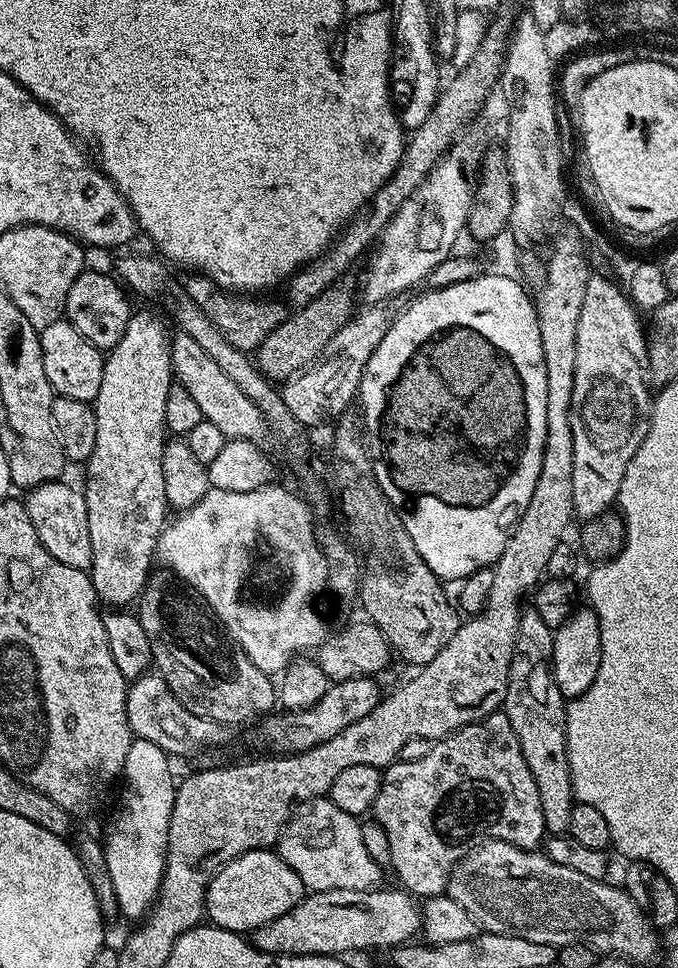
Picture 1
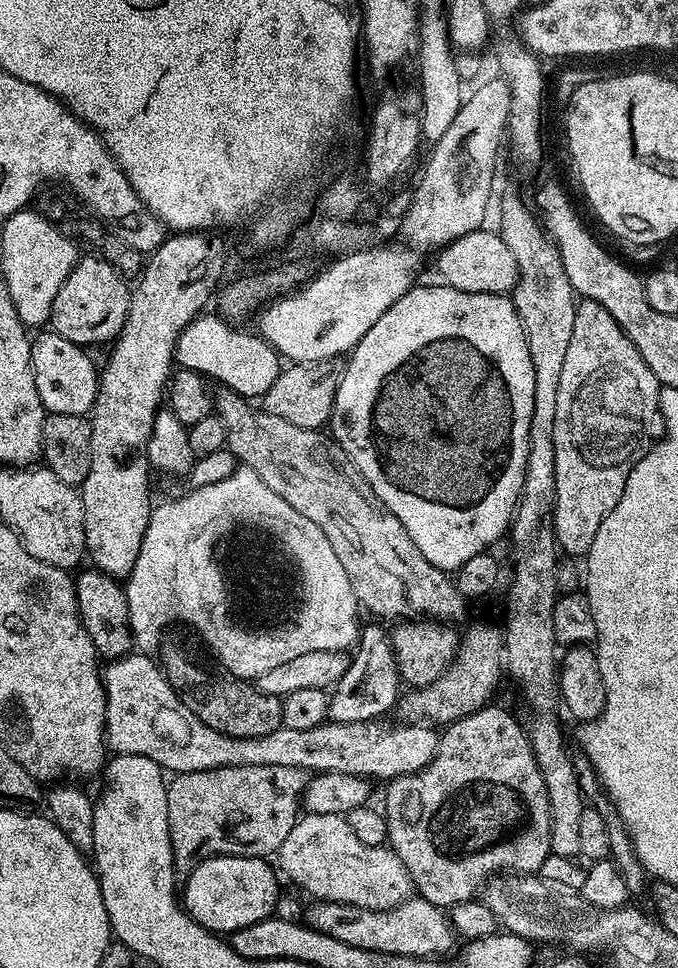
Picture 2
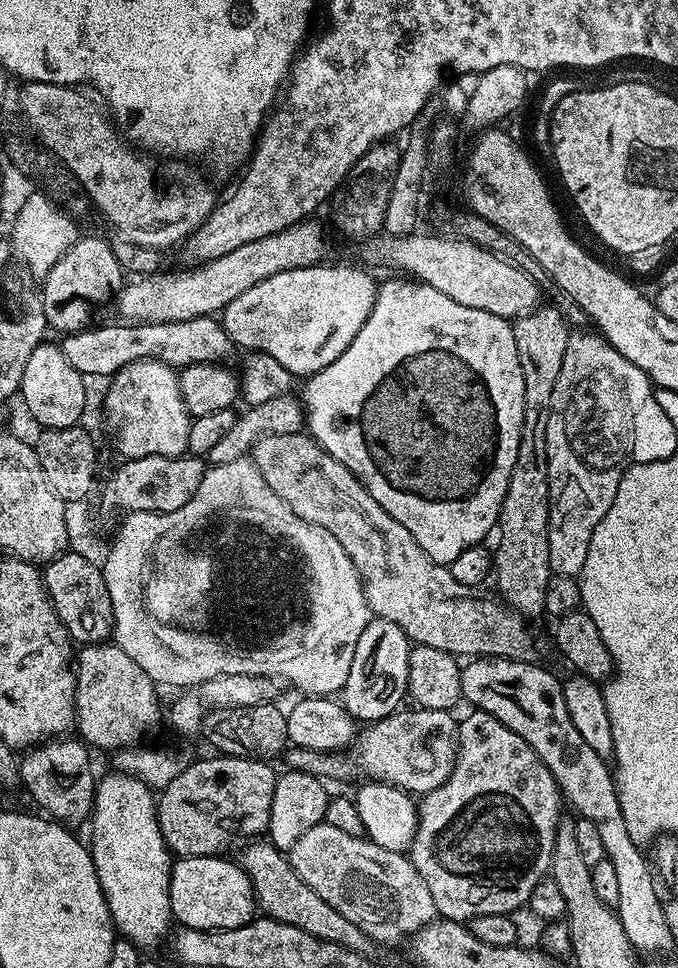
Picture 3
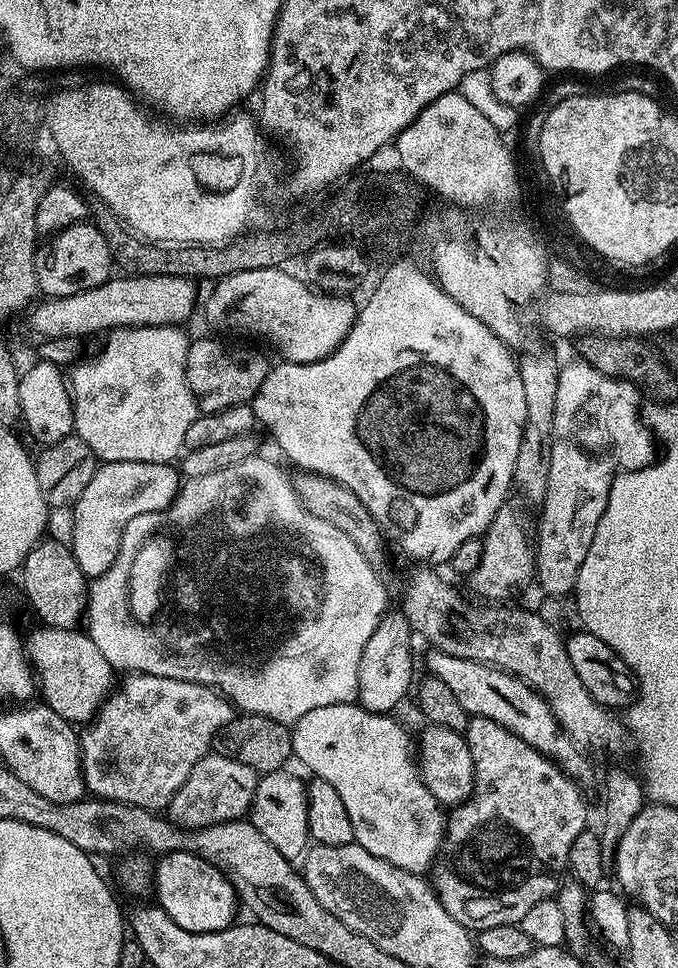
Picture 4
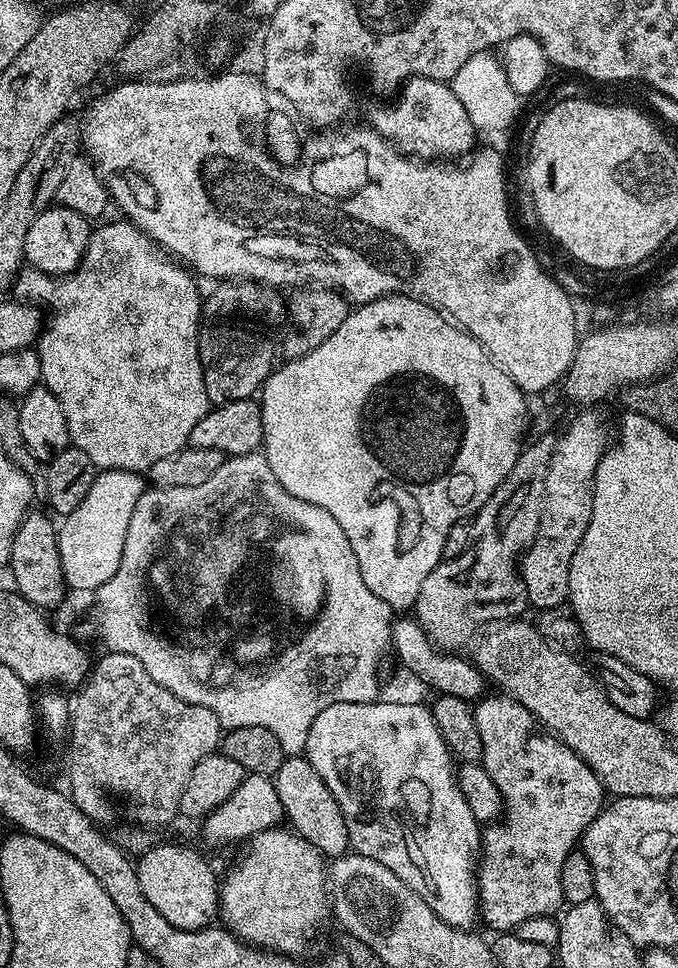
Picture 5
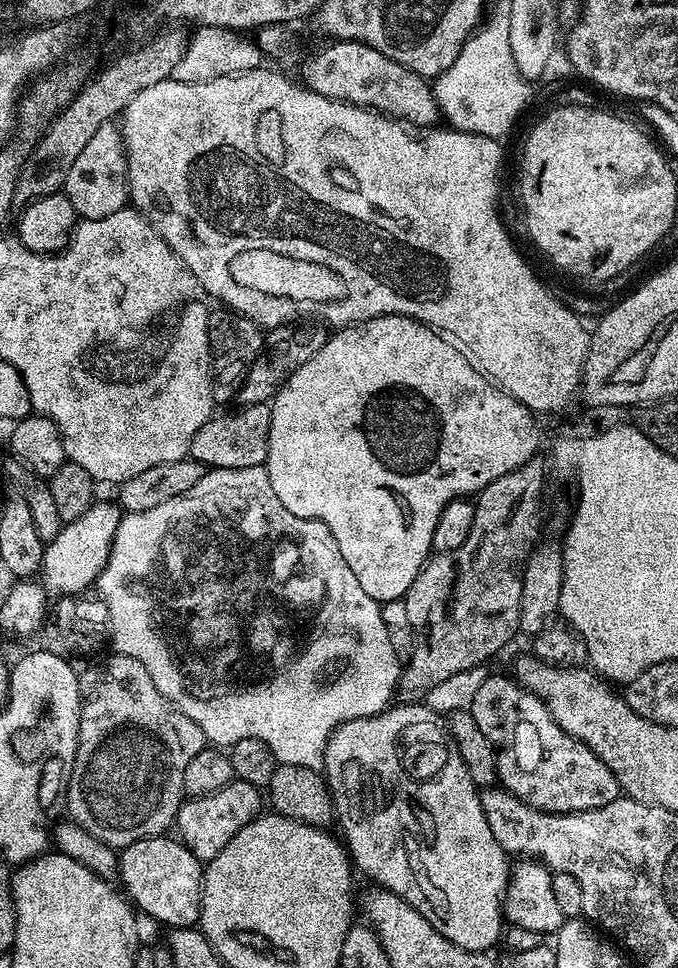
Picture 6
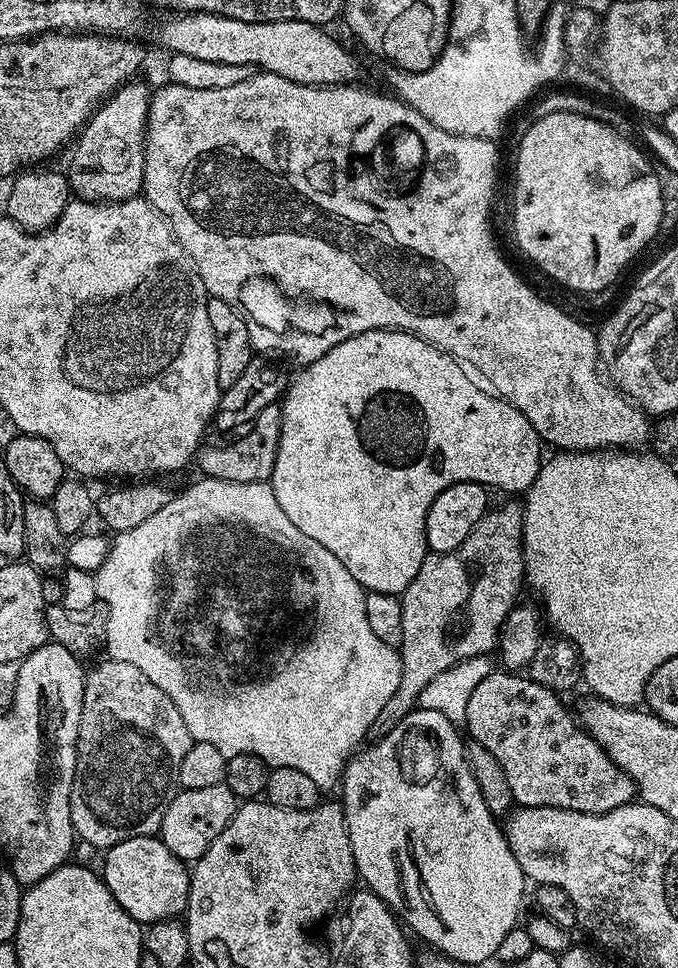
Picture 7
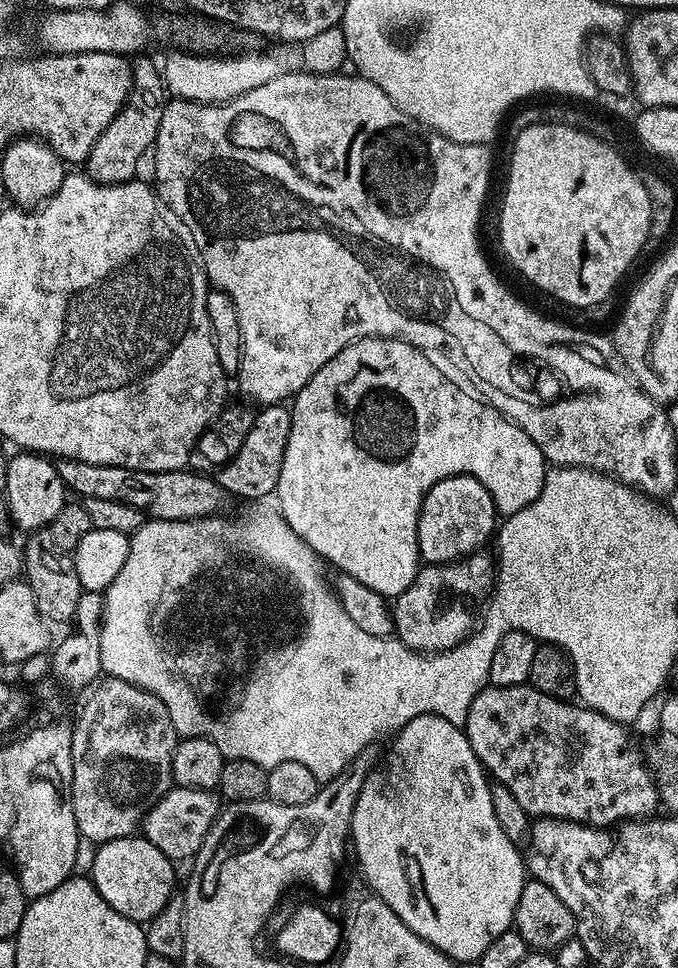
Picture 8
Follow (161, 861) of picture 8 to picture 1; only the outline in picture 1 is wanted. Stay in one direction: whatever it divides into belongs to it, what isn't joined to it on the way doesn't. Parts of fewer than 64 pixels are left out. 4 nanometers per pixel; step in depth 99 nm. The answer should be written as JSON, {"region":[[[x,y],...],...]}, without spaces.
{"region":[[[259,848],[242,853],[214,874],[208,884],[204,910],[207,919],[217,928],[250,934],[266,922],[274,922],[289,912],[306,894],[302,878],[286,866],[279,851]]]}

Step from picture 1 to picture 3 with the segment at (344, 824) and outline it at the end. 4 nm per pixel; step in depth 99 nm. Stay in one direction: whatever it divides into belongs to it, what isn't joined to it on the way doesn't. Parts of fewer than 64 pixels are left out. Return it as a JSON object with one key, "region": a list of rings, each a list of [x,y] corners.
{"region":[[[323,823],[310,826],[310,830],[306,830],[302,838],[298,838],[298,842],[287,849],[286,855],[298,878],[302,878],[302,882],[306,882],[306,886],[310,886],[310,890],[322,898],[322,902],[334,906],[342,918],[350,918],[350,922],[354,922],[354,926],[358,926],[358,930],[365,932],[369,940],[377,945],[407,941],[418,929],[437,919],[434,898],[430,890],[426,890],[426,882],[422,882],[418,870],[414,870],[411,859],[404,852],[386,850],[364,836],[346,834]]]}

